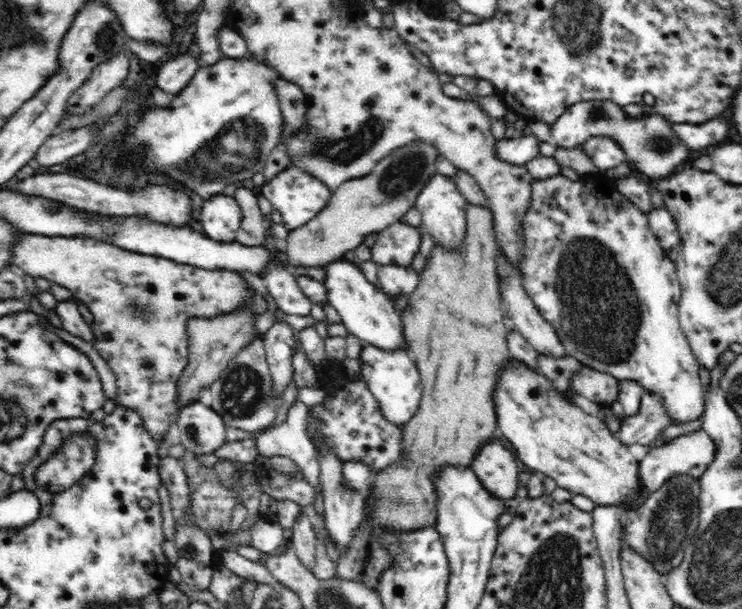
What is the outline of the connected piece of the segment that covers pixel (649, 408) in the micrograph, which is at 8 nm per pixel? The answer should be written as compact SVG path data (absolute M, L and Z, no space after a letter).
M645 390L638 412L622 419L617 436L625 446L638 443L650 447L657 444L657 437L670 424L673 422L664 409L662 397Z

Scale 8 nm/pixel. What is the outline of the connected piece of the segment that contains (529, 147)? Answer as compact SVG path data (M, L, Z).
M522 134L517 138L499 140L494 146L494 151L502 161L520 166L540 155L538 144L540 144L540 140L535 135Z

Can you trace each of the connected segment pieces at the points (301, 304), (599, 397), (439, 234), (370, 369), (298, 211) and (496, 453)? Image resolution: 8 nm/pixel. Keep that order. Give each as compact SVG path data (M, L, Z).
M270 261L266 265L263 279L278 311L286 315L302 317L311 314L313 303L302 293L297 279L284 263Z
M584 365L578 374L574 374L574 378L566 387L598 405L609 406L618 398L620 381L610 374Z
M434 173L417 194L415 207L421 214L421 226L432 236L434 244L438 243L442 247L446 247L448 251L455 251L466 232L465 208L467 202L464 195L458 190L454 179L442 175L442 173Z
M364 344L359 364L362 378L380 404L384 417L390 419L395 426L403 427L414 416L423 393L420 373L410 351L402 347L384 350L372 344Z
M294 165L279 172L270 182L264 183L260 192L271 202L274 209L279 210L282 215L279 222L288 232L312 220L328 204L332 193L326 183Z
M499 436L479 449L470 467L490 493L504 500L522 495L516 454Z

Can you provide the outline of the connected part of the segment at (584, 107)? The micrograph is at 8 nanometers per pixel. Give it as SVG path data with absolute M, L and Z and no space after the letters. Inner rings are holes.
M584 101L570 105L551 126L551 136L556 140L559 147L567 149L580 147L591 136L602 135L624 144L626 148L622 148L622 150L628 150L626 158L630 161L631 168L638 174L642 174L648 181L658 181L664 176L673 175L684 166L684 162L688 162L690 148L676 138L676 135L672 132L671 123L664 120L663 116L645 114L638 118L629 118L620 106L614 105L614 102L611 101Z

